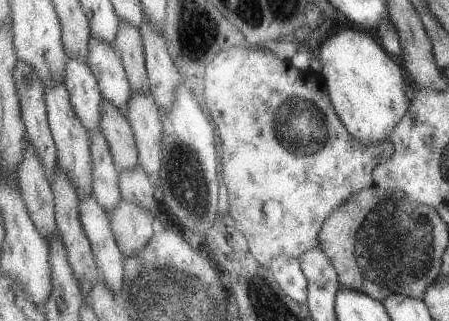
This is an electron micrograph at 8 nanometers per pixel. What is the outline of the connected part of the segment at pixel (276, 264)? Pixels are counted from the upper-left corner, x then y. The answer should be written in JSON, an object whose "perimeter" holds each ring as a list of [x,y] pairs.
{"perimeter":[[[278,255],[276,259],[272,259],[269,268],[274,272],[280,287],[292,299],[298,300],[300,303],[307,303],[310,291],[309,281],[308,277],[304,275],[299,259],[289,255]]]}

